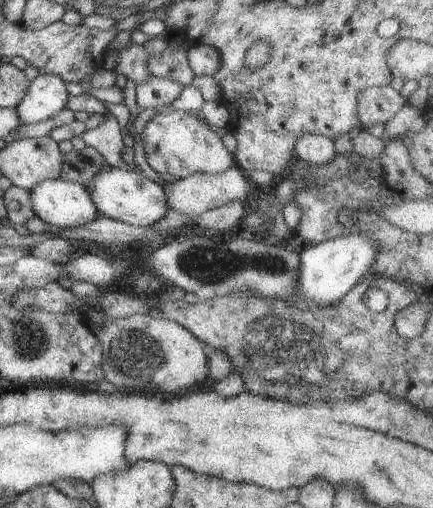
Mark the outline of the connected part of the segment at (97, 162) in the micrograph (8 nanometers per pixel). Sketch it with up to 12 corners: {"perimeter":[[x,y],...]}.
{"perimeter":[[96,148],[63,154],[59,178],[88,182],[109,164]]}

